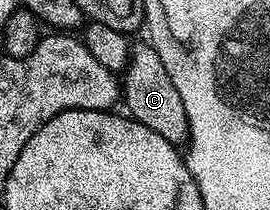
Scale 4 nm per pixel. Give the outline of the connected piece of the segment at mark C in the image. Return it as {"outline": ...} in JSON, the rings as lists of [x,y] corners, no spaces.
{"outline":[[[150,42],[133,43],[128,53],[128,65],[122,73],[122,104],[127,115],[142,126],[150,126],[154,134],[162,134],[166,142],[177,146],[188,139],[188,119],[186,108],[182,106],[182,98],[178,98],[178,90],[174,82],[170,82],[170,74],[166,74],[166,66],[162,66],[162,58],[158,58],[158,50]]]}

